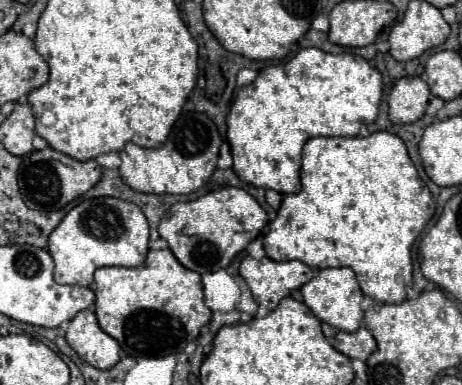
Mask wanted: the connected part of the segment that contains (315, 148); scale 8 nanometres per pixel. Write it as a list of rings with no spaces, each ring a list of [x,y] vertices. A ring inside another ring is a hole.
[[[378,131],[378,133],[370,135],[370,137],[312,137],[302,149],[300,179],[302,179],[300,193],[286,195],[282,199],[282,205],[278,209],[276,219],[268,225],[268,233],[264,235],[266,257],[270,257],[274,261],[298,259],[298,261],[302,261],[302,263],[306,263],[308,267],[314,267],[314,269],[350,267],[350,269],[354,269],[354,273],[358,277],[358,283],[360,283],[360,289],[364,291],[364,295],[368,295],[368,297],[372,297],[374,301],[380,301],[380,303],[402,303],[406,299],[406,289],[412,287],[412,255],[410,255],[410,249],[412,249],[416,237],[426,227],[426,223],[432,219],[434,209],[436,209],[432,193],[426,187],[426,183],[420,179],[412,159],[408,157],[404,141],[400,137],[396,137],[396,135],[392,135],[392,133],[386,133],[386,131]]]

